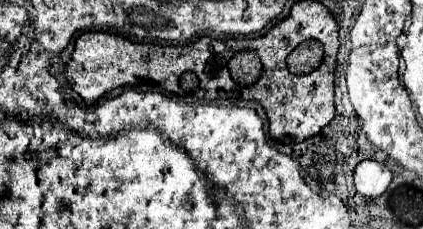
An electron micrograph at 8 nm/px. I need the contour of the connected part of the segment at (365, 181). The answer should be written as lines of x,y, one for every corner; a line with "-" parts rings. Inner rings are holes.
363,160
355,168
355,188
365,198
381,196
391,184
391,170
375,160

